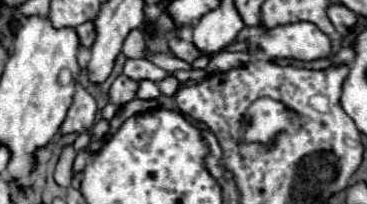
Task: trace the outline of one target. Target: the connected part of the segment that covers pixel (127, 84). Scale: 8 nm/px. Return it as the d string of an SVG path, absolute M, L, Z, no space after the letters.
M119 75L119 77L113 81L111 89L109 89L111 103L115 103L115 105L125 105L125 103L129 103L131 99L137 97L137 89L139 89L139 83L137 83L137 81L129 79L127 75Z

